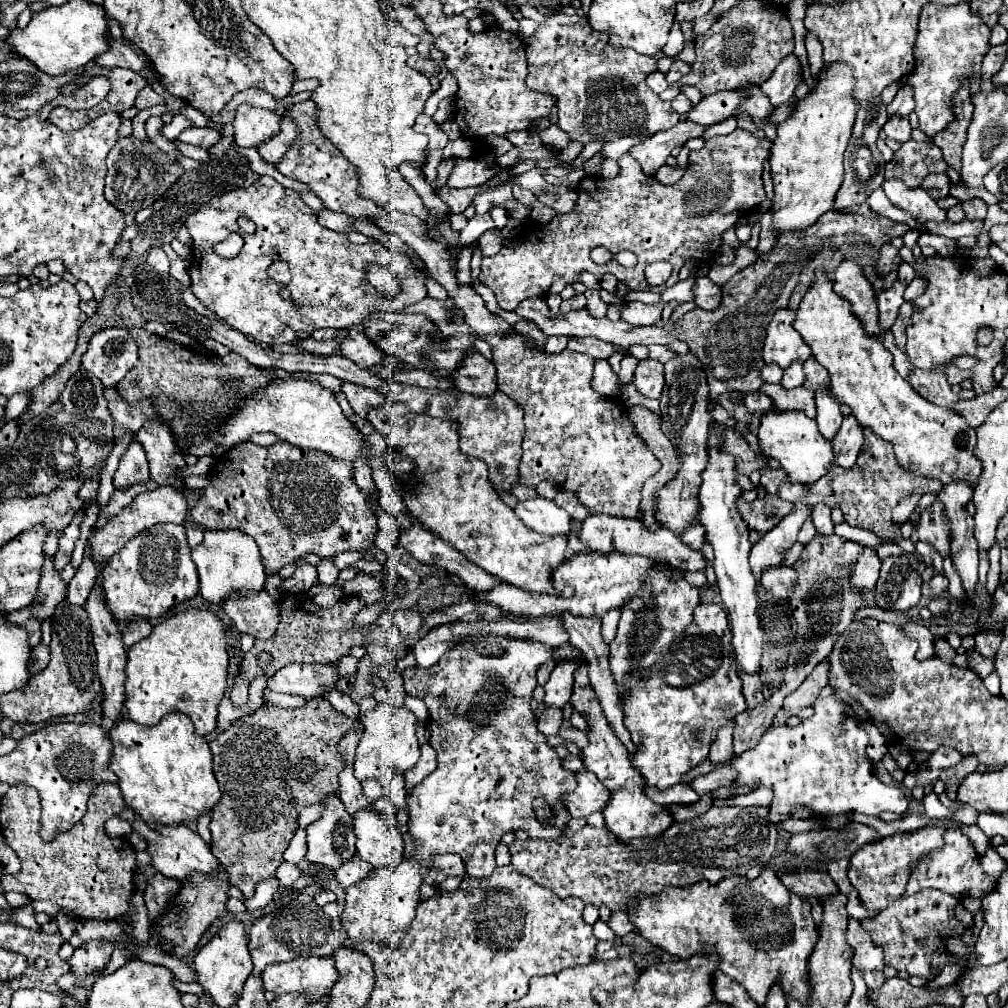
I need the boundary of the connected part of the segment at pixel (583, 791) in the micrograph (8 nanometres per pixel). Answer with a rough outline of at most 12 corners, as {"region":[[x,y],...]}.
{"region":[[590,771],[578,773],[578,787],[564,797],[574,819],[602,811],[610,801]]}

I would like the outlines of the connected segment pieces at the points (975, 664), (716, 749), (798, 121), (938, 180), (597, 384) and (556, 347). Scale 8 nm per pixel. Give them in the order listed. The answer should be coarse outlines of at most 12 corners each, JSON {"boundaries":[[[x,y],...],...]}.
{"boundaries":[[[968,651],[970,669],[980,677],[994,671],[994,661]],[[732,727],[718,729],[708,759],[714,767],[732,759]],[[850,69],[794,103],[770,149],[776,235],[832,209],[856,119]],[[946,173],[928,175],[922,185],[936,201],[948,197]],[[598,359],[592,389],[614,397],[624,383],[612,371],[608,359]],[[546,336],[545,350],[560,353],[567,348],[566,336]]]}

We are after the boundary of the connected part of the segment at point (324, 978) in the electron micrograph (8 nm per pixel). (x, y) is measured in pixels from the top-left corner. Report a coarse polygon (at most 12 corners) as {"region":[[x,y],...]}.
{"region":[[296,957],[262,971],[274,995],[330,993],[338,971],[332,957]]}

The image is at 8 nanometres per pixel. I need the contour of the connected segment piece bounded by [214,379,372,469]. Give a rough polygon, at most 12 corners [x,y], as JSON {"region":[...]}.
{"region":[[278,379],[214,433],[272,431],[354,469],[370,443],[316,381]]}

